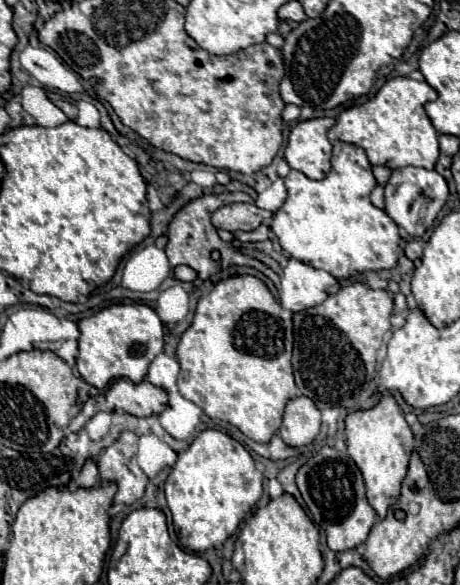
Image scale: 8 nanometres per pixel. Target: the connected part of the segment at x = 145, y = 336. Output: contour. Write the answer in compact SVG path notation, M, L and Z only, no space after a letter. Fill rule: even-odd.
M143 303L109 305L91 317L79 321L77 371L93 387L103 389L111 379L127 377L143 381L149 363L163 351L163 323L159 315Z

